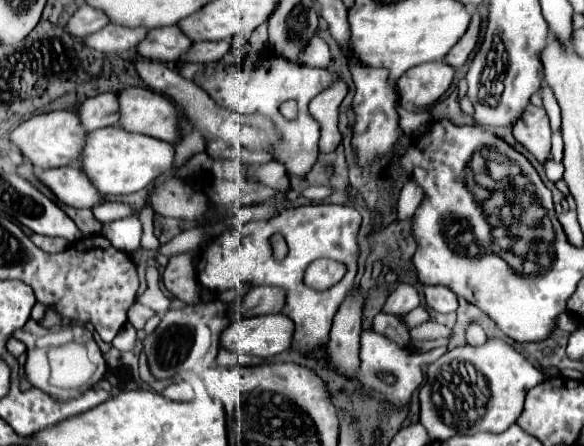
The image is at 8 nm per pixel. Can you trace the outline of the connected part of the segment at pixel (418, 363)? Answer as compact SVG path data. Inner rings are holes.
M363 331L361 333L361 373L359 373L359 379L357 379L357 385L361 391L365 389L371 389L371 391L377 391L379 397L395 403L395 405L403 405L403 403L409 403L411 399L411 393L421 385L423 381L423 367L433 363L435 359L439 359L445 351L439 351L439 349L433 349L433 351L427 351L427 353L421 353L421 355L415 355L411 351L405 351L401 347L397 347L393 341L389 341L387 337L383 335L377 335L373 331ZM377 373L391 373L395 377L395 383L385 383L383 379L379 379Z

